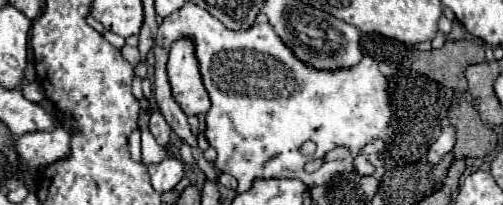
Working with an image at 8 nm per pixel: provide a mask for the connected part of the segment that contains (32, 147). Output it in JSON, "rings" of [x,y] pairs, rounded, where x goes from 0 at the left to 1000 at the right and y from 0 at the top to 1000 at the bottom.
{"rings":[[[113,620],[101,649],[54,649],[34,678],[34,746],[62,805],[62,815],[89,815],[121,766],[137,766],[137,688],[141,659],[129,620]]]}

